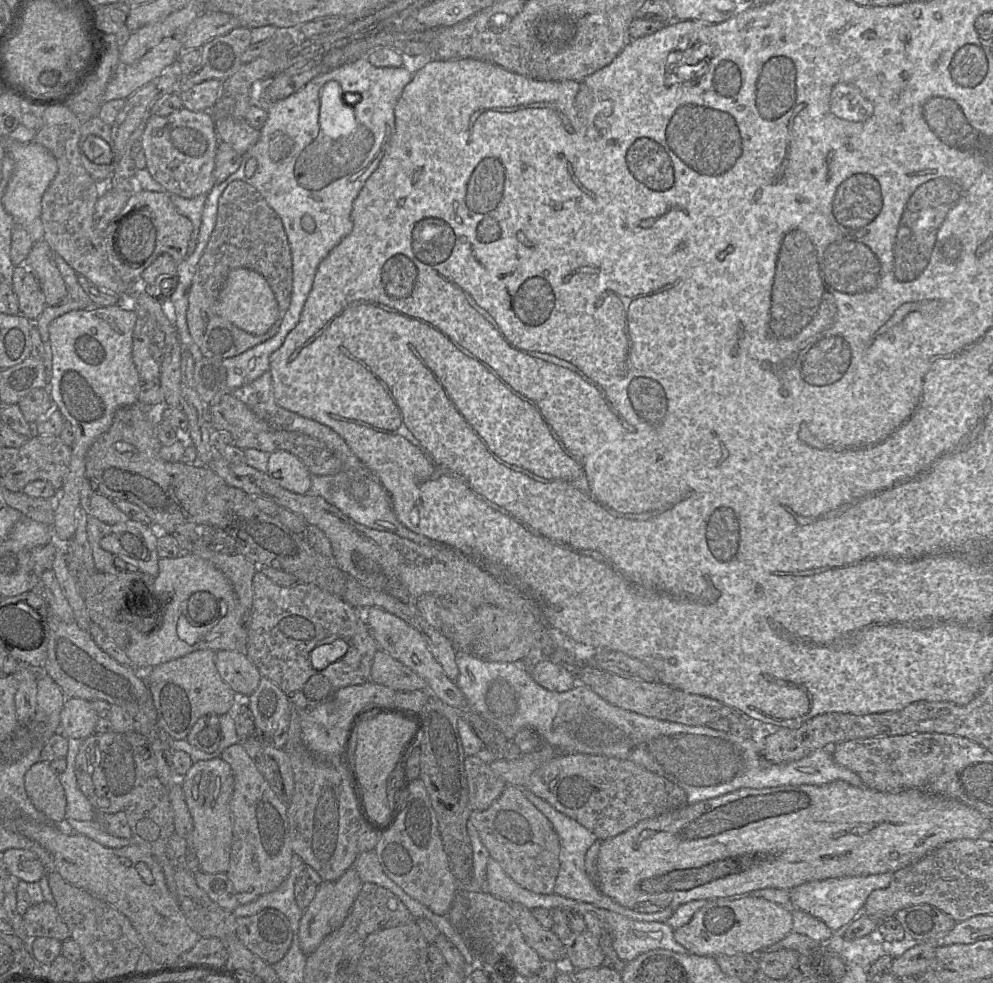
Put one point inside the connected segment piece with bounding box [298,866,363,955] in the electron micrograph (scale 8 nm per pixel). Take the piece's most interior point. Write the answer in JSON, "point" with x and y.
{"point":[333,900]}

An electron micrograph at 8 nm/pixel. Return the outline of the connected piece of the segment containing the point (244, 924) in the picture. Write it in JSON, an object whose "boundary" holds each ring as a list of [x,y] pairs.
{"boundary":[[[274,908],[236,918],[236,935],[246,948],[269,965],[285,956],[293,939],[288,918]]]}

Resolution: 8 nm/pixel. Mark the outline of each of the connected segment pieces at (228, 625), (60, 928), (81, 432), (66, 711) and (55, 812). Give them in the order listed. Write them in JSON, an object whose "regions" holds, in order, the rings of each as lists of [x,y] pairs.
{"regions":[[[[183,552],[177,558],[159,558],[158,566],[159,574],[154,578],[154,588],[161,602],[161,624],[150,633],[142,633],[133,624],[127,624],[130,641],[125,652],[134,667],[154,667],[202,649],[245,652],[248,639],[245,610],[222,571],[191,552]]],[[[47,901],[30,906],[22,919],[29,940],[37,937],[52,937],[62,942],[70,937],[70,931],[55,905]]],[[[113,305],[67,312],[49,325],[52,370],[49,394],[73,427],[75,439],[65,482],[57,491],[53,521],[54,540],[69,542],[76,531],[76,510],[80,506],[80,489],[86,479],[85,456],[95,440],[112,423],[115,411],[138,402],[142,381],[132,359],[132,336],[136,313],[132,306]]],[[[67,698],[60,713],[58,732],[68,739],[85,739],[95,733],[98,719],[91,701]]],[[[39,760],[34,763],[24,776],[24,785],[26,793],[35,809],[43,813],[53,824],[61,823],[65,819],[66,797],[62,787],[59,775],[56,775],[50,763]]]]}

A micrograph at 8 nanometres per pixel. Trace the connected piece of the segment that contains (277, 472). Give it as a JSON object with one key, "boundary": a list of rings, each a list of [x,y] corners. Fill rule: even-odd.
{"boundary":[[[287,451],[270,454],[267,474],[278,485],[297,494],[308,494],[311,487],[309,469],[297,456]]]}

